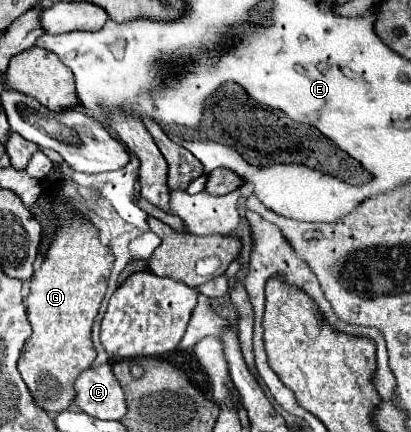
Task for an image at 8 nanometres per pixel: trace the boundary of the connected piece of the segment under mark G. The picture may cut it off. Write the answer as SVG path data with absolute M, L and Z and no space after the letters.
M55 201L53 213L61 231L55 233L41 269L31 281L27 315L33 333L23 345L19 373L41 409L61 413L75 397L73 383L77 375L91 367L95 359L91 325L107 291L107 279L111 275L115 257L111 247L99 241L99 231L87 219L85 211L73 207L69 201Z

